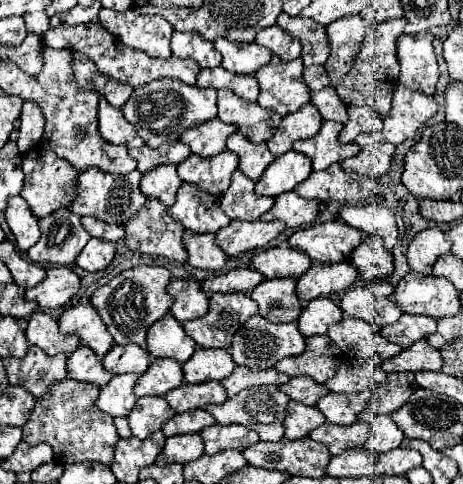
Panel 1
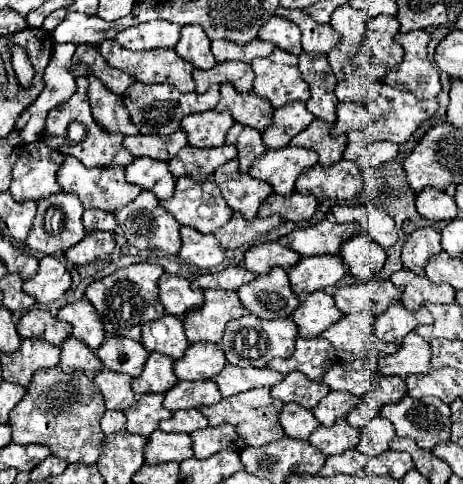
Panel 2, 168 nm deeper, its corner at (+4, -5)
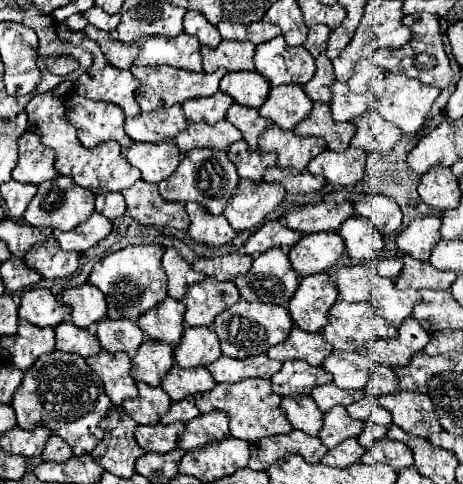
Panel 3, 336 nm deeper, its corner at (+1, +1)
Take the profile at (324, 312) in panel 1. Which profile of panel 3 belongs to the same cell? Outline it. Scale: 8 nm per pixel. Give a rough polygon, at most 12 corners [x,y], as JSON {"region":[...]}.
{"region":[[329,274],[301,278],[289,312],[319,332],[337,302]]}

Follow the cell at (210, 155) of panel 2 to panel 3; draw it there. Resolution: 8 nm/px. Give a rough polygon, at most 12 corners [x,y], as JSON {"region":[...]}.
{"region":[[221,120],[215,126],[189,124],[177,148],[227,150],[241,132]]}

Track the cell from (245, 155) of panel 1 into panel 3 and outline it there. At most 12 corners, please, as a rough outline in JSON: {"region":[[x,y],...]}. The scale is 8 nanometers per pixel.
{"region":[[233,104],[227,120],[243,132],[251,152],[271,122],[255,108]]}

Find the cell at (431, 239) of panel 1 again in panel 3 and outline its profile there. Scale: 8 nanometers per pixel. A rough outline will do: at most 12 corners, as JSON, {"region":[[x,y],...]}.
{"region":[[437,216],[413,220],[397,246],[415,260],[429,260],[439,242]]}

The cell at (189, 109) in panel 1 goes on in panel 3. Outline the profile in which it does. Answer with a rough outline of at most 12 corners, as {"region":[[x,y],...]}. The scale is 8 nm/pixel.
{"region":[[131,66],[141,112],[171,108],[219,90],[223,68],[187,72]]}

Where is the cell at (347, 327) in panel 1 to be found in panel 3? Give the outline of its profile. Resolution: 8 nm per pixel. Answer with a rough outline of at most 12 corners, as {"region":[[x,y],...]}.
{"region":[[337,302],[325,340],[335,350],[359,350],[397,330],[371,302]]}

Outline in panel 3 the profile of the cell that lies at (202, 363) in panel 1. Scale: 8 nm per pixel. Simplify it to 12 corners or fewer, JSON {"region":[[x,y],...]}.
{"region":[[185,328],[175,362],[209,366],[219,356],[211,328]]}

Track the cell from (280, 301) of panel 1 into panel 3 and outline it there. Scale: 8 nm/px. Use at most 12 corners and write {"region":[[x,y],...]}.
{"region":[[271,248],[235,278],[243,300],[289,306],[299,288],[287,254]]}

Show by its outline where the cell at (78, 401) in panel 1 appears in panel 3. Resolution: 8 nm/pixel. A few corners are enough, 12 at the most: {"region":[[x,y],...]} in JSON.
{"region":[[55,350],[15,392],[19,428],[91,454],[113,404],[83,356]]}

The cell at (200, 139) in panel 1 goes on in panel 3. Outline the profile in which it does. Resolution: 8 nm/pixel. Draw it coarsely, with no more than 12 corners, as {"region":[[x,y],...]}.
{"region":[[231,96],[187,100],[181,108],[189,122],[225,120]]}

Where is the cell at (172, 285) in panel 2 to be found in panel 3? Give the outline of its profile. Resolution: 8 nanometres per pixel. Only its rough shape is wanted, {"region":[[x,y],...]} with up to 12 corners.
{"region":[[173,248],[163,254],[169,296],[183,300],[191,266]]}

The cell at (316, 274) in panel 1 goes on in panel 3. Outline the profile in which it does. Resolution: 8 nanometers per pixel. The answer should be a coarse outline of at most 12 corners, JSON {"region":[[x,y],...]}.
{"region":[[337,232],[303,236],[289,252],[299,278],[335,266],[345,244]]}

